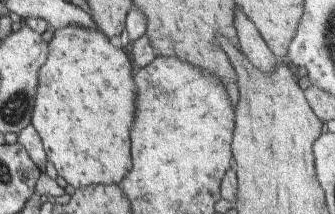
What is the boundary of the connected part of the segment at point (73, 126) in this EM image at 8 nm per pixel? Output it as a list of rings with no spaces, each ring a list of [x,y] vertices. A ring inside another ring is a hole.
[[[65,26],[58,28],[48,42],[49,56],[39,70],[39,86],[31,124],[37,130],[46,152],[46,162],[55,166],[58,175],[73,188],[93,185],[120,185],[133,168],[129,126],[133,118],[133,62],[126,49],[98,29]]]

